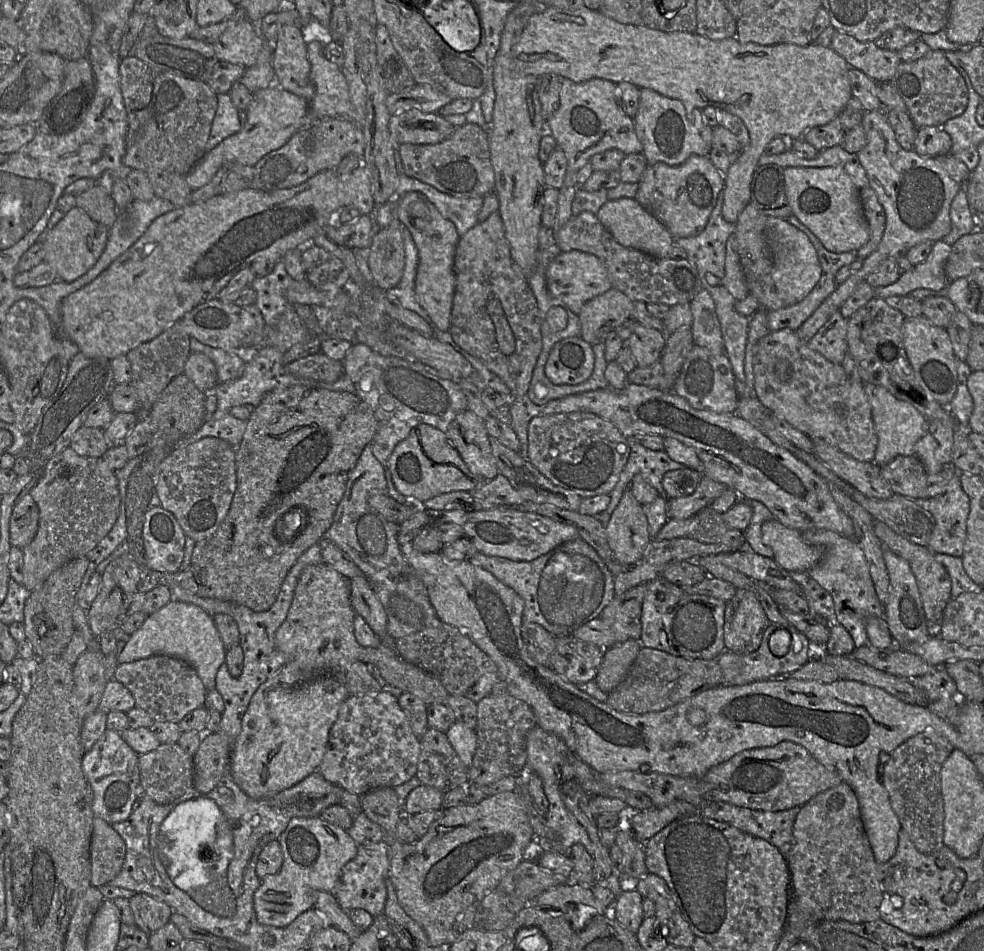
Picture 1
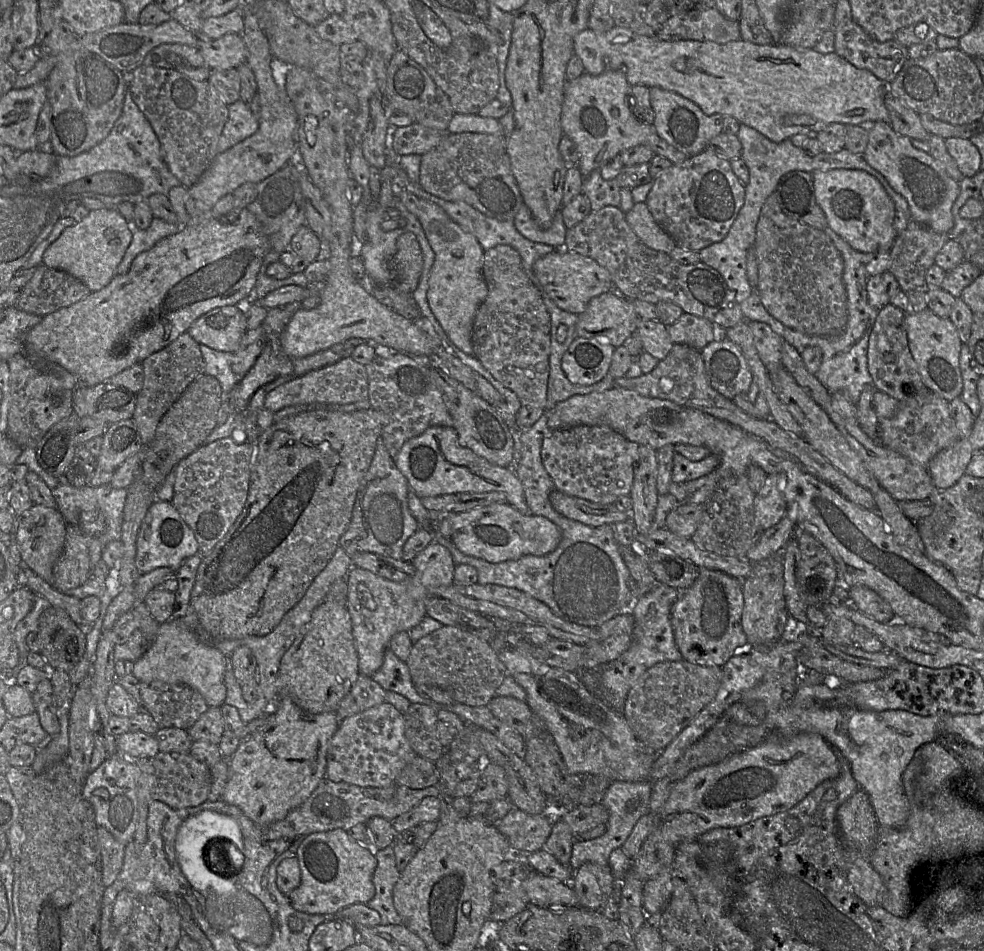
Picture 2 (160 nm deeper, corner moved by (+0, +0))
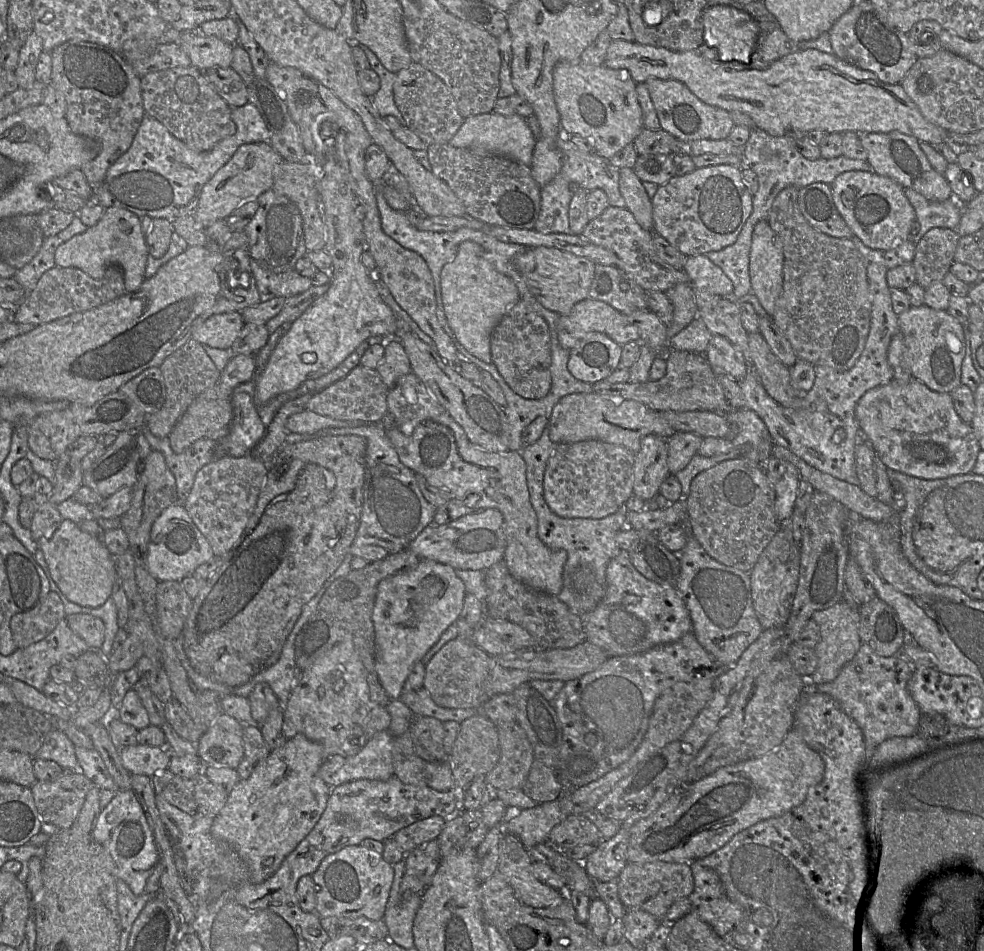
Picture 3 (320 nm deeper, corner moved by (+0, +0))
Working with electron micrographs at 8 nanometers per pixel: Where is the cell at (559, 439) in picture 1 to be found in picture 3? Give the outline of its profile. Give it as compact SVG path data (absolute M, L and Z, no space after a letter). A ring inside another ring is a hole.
M599 440L558 444L544 474L544 499L563 518L601 519L615 514L633 494L635 455Z

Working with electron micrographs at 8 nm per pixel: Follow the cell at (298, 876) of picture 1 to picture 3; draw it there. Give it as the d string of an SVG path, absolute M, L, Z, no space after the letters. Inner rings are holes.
M360 844L346 846L326 856L311 876L316 884L314 913L320 917L383 919L394 879L394 869L381 854Z

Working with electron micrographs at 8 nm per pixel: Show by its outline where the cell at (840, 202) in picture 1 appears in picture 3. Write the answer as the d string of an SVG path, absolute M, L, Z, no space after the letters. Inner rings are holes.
M852 170L838 175L830 186L837 210L865 246L887 251L908 241L916 214L900 184L876 173Z

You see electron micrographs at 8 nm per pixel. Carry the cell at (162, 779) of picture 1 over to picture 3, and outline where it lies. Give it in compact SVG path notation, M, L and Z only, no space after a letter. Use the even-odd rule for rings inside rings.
M168 768L153 775L152 783L156 795L161 795L169 803L190 815L216 817L228 799L228 794L214 785L204 772L193 778L182 778Z

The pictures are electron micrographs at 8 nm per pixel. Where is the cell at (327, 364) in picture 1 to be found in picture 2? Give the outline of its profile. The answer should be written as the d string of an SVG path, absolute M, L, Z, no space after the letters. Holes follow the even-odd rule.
M348 357L305 375L292 377L266 395L264 406L267 410L276 413L291 406L344 405L365 402L368 401L368 396L369 384L366 365Z

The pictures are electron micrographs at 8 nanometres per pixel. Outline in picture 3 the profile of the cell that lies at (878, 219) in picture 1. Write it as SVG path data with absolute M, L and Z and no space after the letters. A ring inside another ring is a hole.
M904 188L904 193L915 210L916 222L920 226L917 235L911 235L910 229L908 240L915 243L919 242L923 235L932 228L956 230L964 212L964 207L967 205L954 193L944 201L928 200L910 188Z

